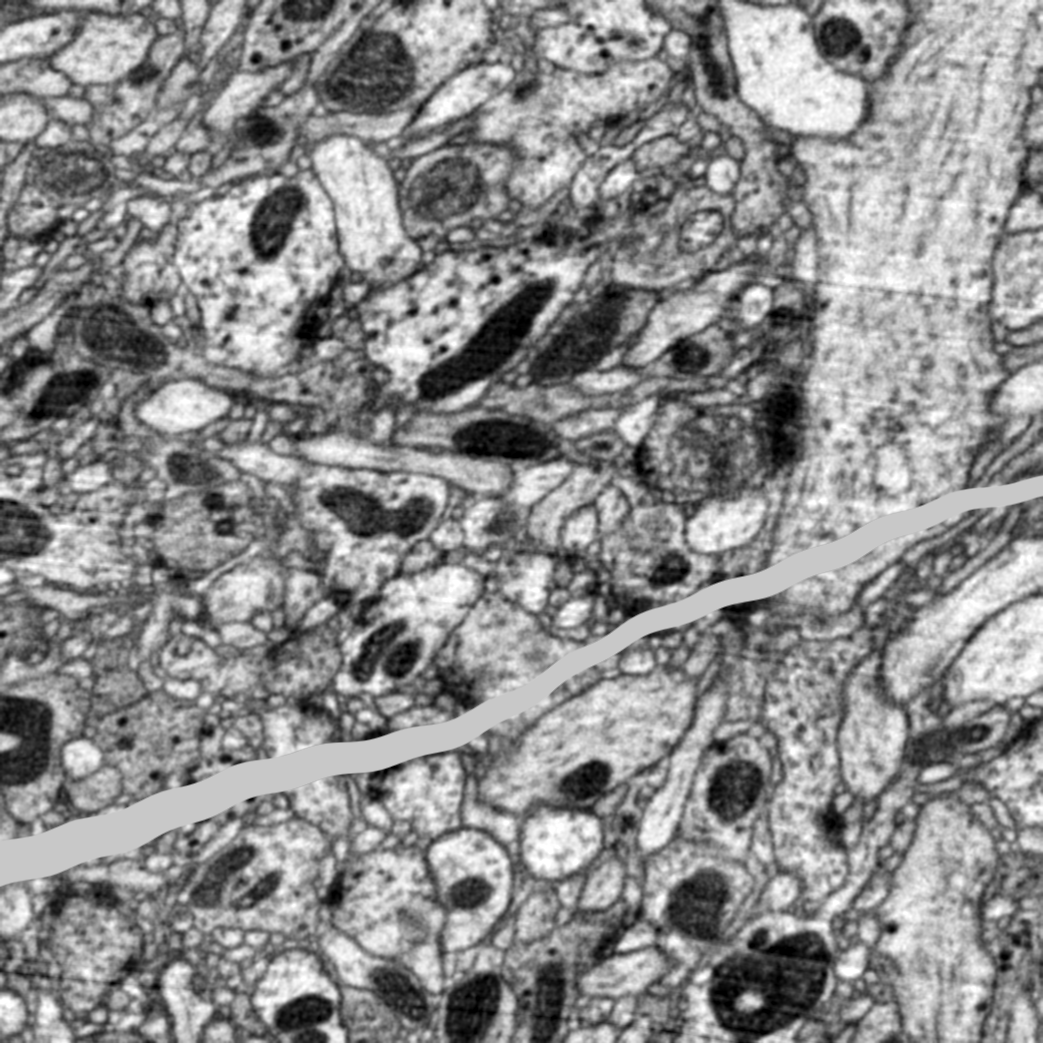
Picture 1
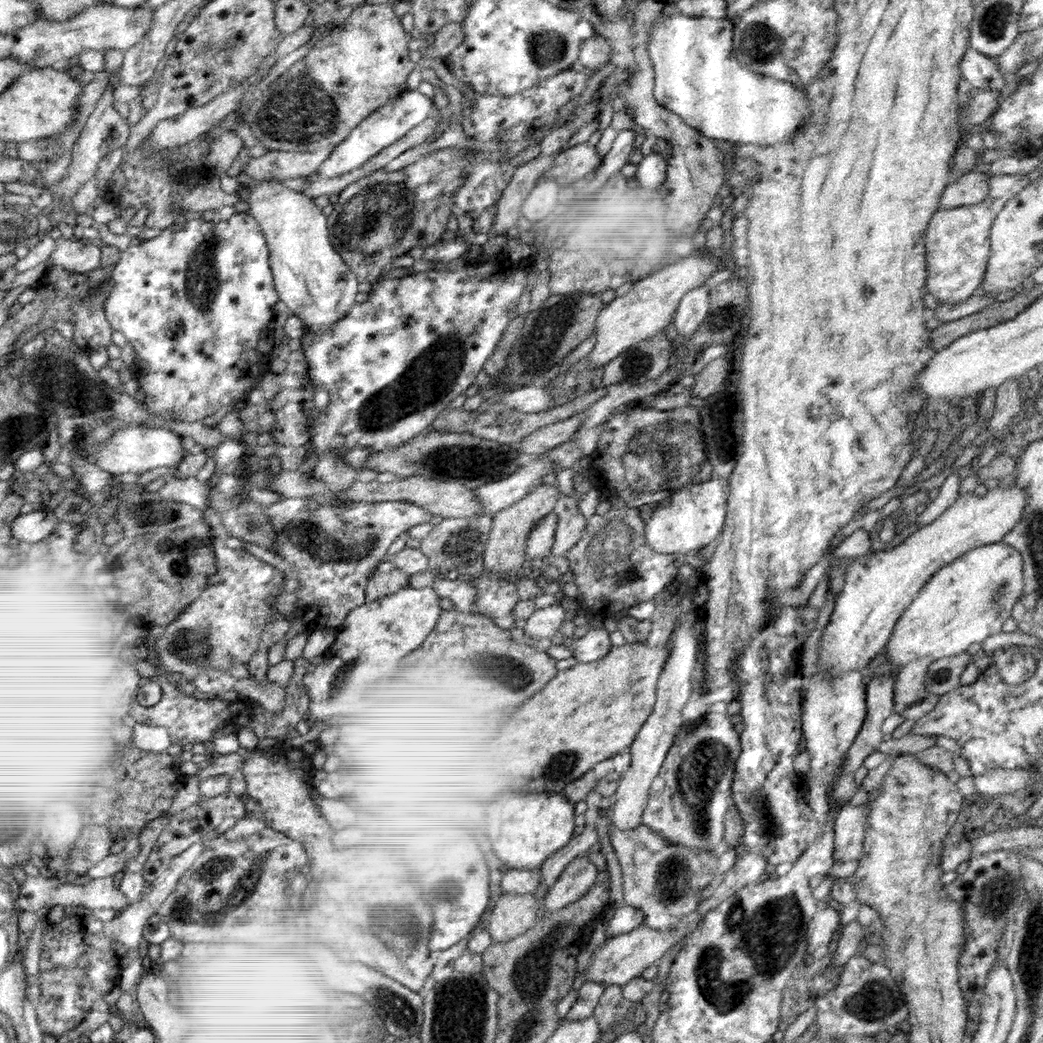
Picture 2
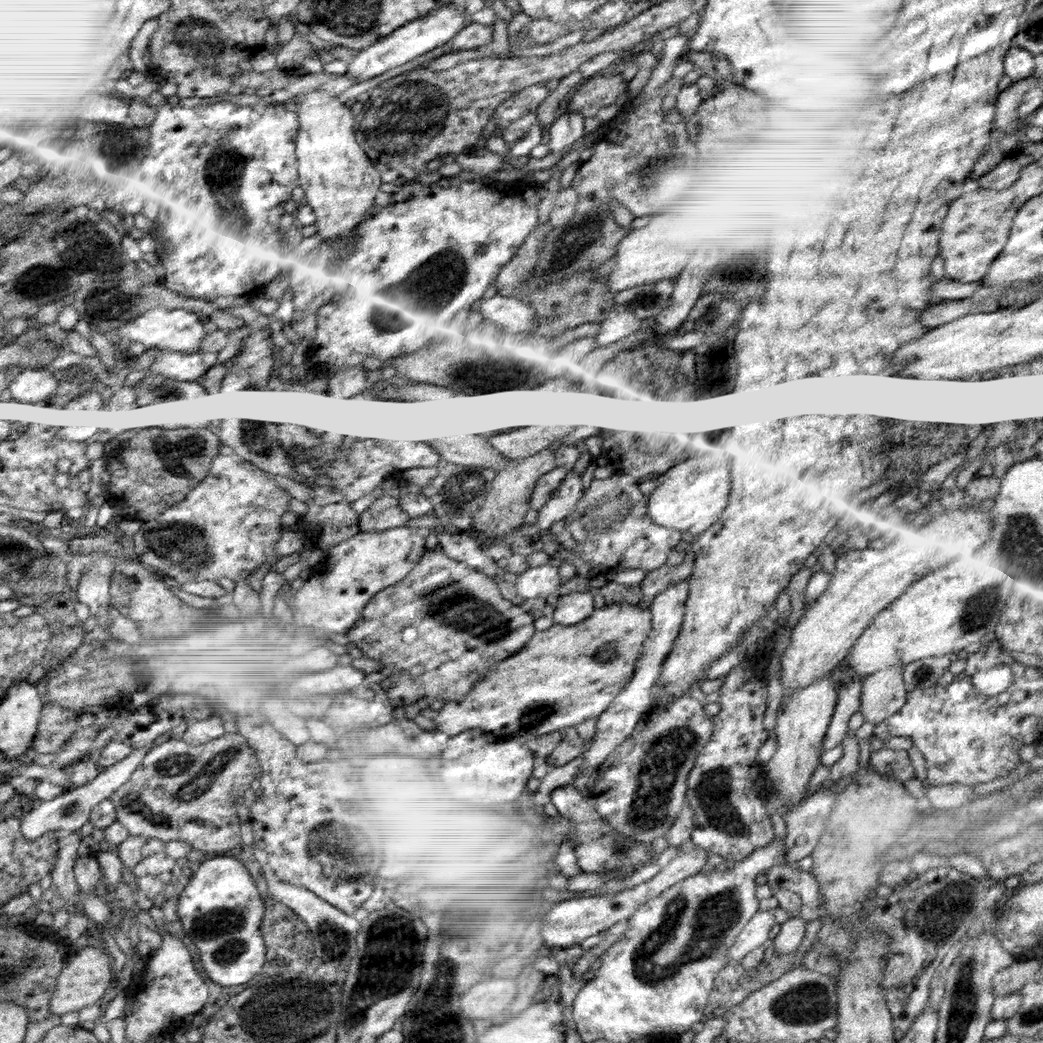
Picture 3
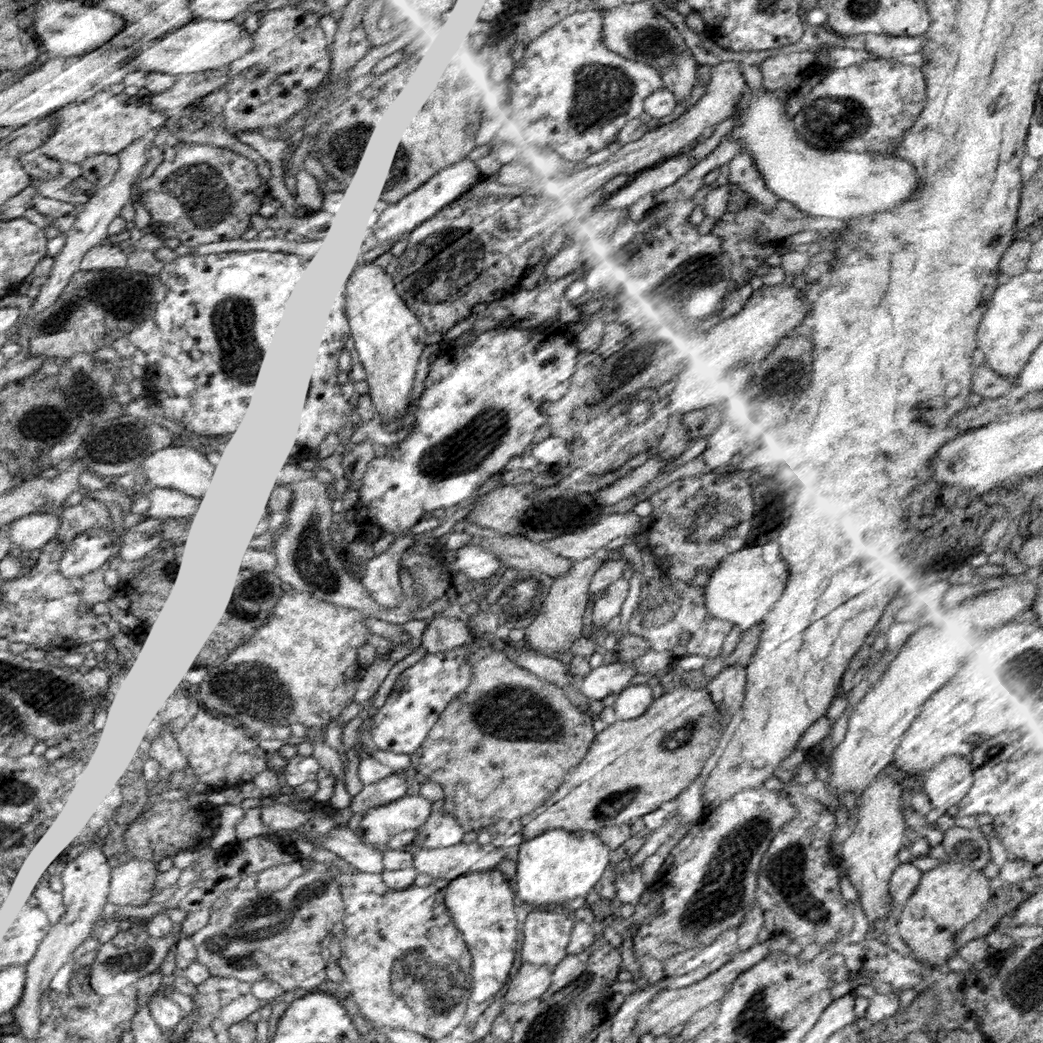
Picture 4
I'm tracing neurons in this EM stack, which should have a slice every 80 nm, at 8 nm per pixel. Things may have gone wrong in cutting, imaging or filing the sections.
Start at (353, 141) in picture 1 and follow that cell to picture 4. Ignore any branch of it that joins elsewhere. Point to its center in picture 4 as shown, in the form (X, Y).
(390, 340)

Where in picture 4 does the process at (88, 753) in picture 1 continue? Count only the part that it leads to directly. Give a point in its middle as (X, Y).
(87, 879)

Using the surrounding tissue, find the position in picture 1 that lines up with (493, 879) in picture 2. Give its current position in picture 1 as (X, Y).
(517, 884)

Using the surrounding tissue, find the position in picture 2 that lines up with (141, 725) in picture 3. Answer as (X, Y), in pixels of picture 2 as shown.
(183, 834)

